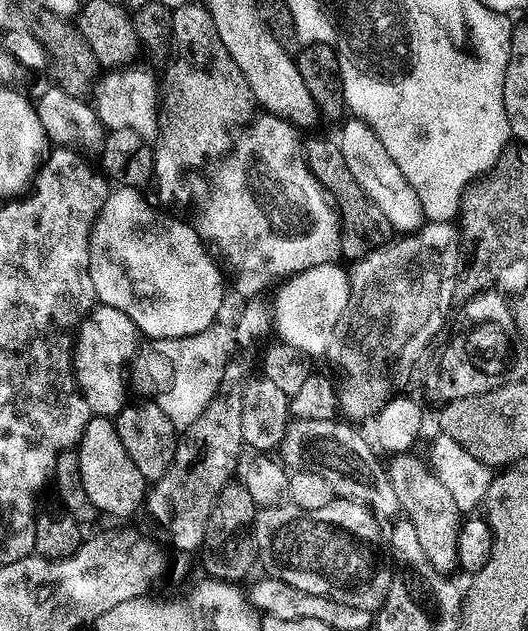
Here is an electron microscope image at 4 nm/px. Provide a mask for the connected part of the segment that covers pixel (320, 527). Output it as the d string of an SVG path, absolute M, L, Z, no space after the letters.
M334 500L327 508L304 510L292 504L262 506L253 521L253 544L257 547L257 562L270 578L293 586L302 594L314 594L376 611L379 598L373 595L373 566L364 549L347 556L351 546L343 546L348 532L339 534L339 520L346 520L348 503Z

